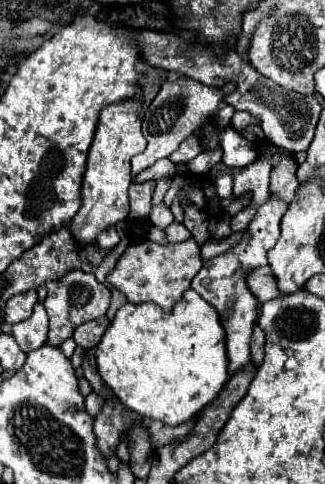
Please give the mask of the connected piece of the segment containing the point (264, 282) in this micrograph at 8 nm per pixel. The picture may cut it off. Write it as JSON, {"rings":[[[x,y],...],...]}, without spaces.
{"rings":[[[262,266],[258,270],[252,270],[246,276],[246,282],[260,302],[268,302],[268,300],[280,296],[278,286],[276,286],[276,278],[274,278],[270,266]]]}

